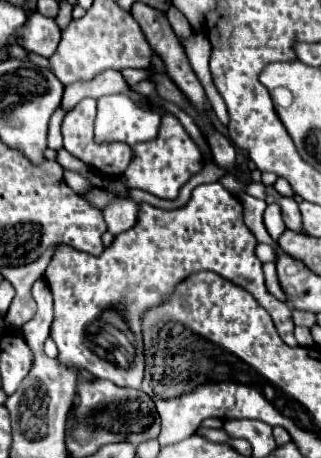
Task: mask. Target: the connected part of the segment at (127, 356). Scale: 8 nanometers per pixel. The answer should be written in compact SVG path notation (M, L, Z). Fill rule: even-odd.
M220 183L198 185L192 191L188 205L180 209L158 209L148 203L140 205L136 227L116 235L114 243L98 257L76 251L68 245L60 245L44 277L50 285L54 302L54 320L50 336L58 345L58 359L64 365L86 369L98 379L108 379L120 387L140 387L144 377L144 351L142 351L142 327L140 319L148 307L154 307L168 299L172 289L196 271L214 271L220 277L252 293L252 297L270 313L278 335L290 347L296 347L292 313L286 303L278 301L268 293L262 273L262 261L258 261L254 249L258 241L242 221L242 203L238 197L228 193Z

